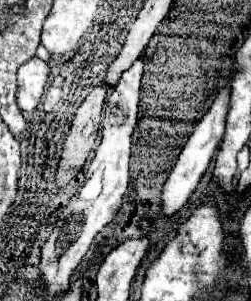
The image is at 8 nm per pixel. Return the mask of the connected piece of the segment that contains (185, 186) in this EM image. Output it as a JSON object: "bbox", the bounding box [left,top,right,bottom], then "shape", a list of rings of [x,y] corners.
{"bbox":[160,87,230,219],"shape":[[[230,87],[222,89],[218,99],[214,101],[214,105],[210,107],[210,111],[204,115],[204,119],[200,123],[196,123],[194,127],[194,133],[190,135],[188,143],[182,147],[178,159],[176,159],[176,165],[172,167],[166,183],[162,185],[162,193],[160,193],[160,209],[162,209],[162,215],[168,219],[172,217],[174,213],[178,213],[190,199],[190,195],[194,193],[194,189],[198,187],[202,175],[206,173],[212,157],[216,155],[216,149],[220,147],[220,139],[224,137],[224,119],[226,119],[226,107],[228,107],[228,95],[230,95]]]}

